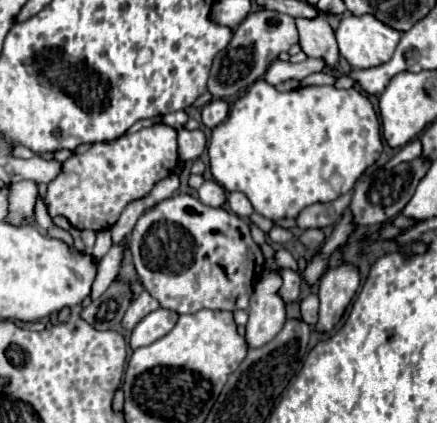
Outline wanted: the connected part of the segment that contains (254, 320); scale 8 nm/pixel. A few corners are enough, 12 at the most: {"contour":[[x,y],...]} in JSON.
{"contour":[[266,268],[248,306],[248,348],[282,330],[282,278]]}

